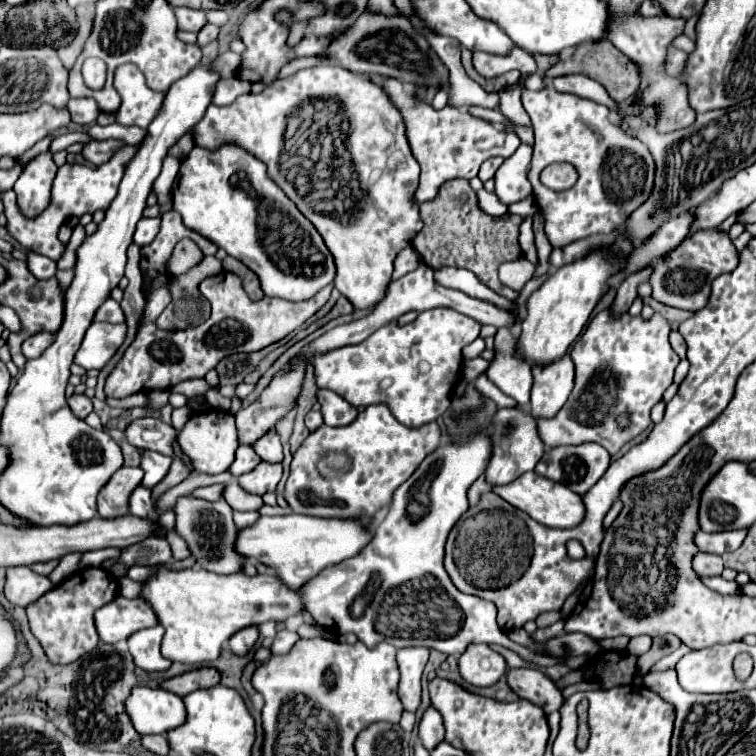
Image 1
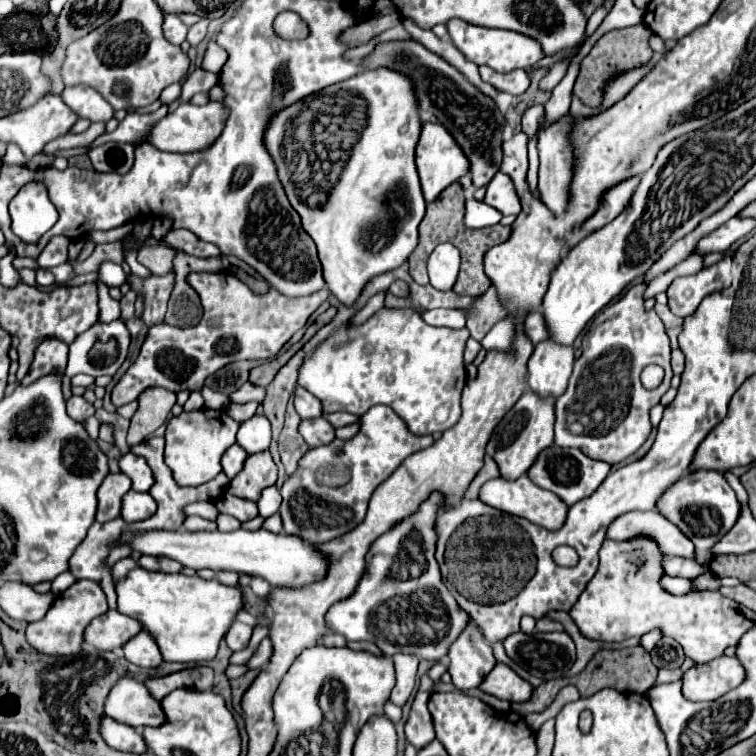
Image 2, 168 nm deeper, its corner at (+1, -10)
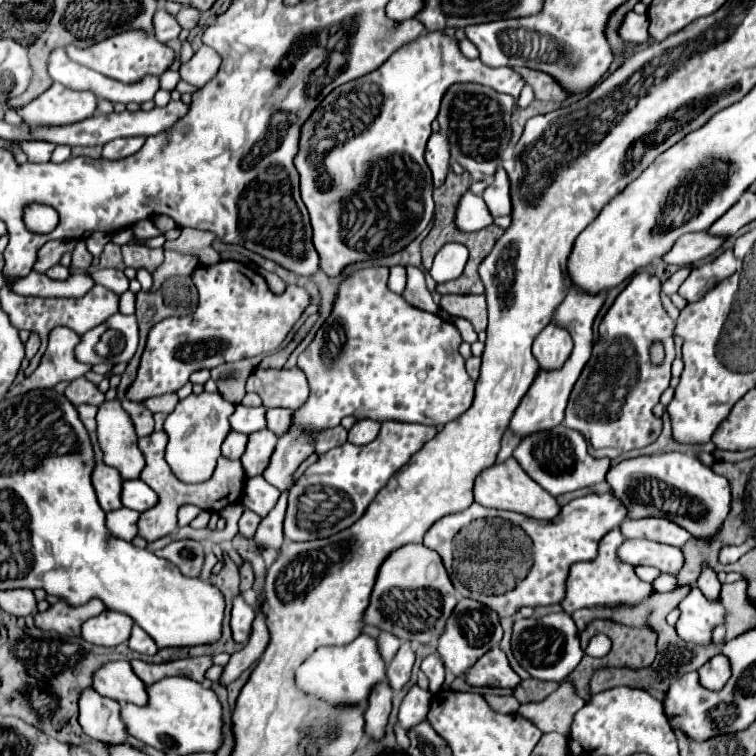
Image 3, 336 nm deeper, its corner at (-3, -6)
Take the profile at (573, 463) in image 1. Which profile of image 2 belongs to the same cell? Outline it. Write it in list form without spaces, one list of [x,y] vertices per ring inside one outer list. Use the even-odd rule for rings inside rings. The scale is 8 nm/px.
[[[552,444],[536,456],[534,464],[530,466],[530,472],[526,472],[526,474],[534,484],[538,484],[544,490],[554,492],[562,502],[572,506],[578,500],[590,496],[604,482],[608,472],[610,472],[610,464],[592,460],[586,454],[582,454],[578,448],[560,448],[560,446]]]

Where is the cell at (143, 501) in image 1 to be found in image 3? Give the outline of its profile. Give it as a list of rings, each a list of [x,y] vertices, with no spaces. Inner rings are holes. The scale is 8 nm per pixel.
[[[126,480],[124,482],[124,486],[122,486],[122,504],[126,508],[146,512],[146,510],[154,508],[156,502],[158,502],[156,492],[150,490],[148,484],[144,484],[142,480]]]

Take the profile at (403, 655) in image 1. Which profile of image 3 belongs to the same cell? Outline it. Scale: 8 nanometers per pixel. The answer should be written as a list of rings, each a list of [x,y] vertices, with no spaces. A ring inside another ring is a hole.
[[[402,642],[398,654],[394,656],[392,664],[386,668],[386,676],[390,680],[392,690],[402,690],[406,686],[406,682],[410,680],[412,674],[412,666],[414,666],[414,650],[410,642]]]

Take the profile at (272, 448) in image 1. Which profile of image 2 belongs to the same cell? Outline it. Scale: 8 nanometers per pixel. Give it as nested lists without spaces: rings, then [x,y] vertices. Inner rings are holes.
[[[254,414],[252,418],[244,420],[238,428],[236,442],[248,452],[262,452],[270,446],[270,422],[264,414]]]

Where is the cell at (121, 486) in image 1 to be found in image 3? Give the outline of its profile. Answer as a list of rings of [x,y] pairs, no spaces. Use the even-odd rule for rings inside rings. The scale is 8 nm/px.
[[[98,464],[94,468],[92,484],[94,484],[98,502],[100,502],[104,512],[112,512],[112,510],[122,508],[122,502],[120,502],[122,482],[124,482],[122,476],[114,468],[110,468],[106,464]]]

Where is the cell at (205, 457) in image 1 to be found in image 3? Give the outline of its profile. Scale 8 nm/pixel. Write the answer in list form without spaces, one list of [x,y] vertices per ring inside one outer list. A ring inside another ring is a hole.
[[[202,392],[202,394],[190,394],[186,400],[180,400],[174,412],[168,414],[164,422],[164,432],[168,434],[168,446],[166,446],[166,462],[172,468],[172,472],[182,482],[206,482],[218,462],[220,446],[224,438],[228,436],[230,422],[228,418],[234,414],[234,404],[224,400],[218,392]]]

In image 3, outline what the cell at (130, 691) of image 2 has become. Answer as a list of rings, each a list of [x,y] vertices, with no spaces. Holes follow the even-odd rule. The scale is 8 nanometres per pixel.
[[[108,662],[94,674],[94,690],[120,704],[148,704],[146,684],[134,674],[130,662]]]

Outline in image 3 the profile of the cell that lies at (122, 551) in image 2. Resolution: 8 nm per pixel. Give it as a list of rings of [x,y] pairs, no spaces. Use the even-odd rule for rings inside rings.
[[[152,432],[150,436],[146,438],[140,438],[138,440],[138,446],[140,450],[144,452],[146,456],[146,466],[140,474],[140,480],[146,482],[156,494],[158,494],[158,504],[146,512],[140,514],[140,520],[138,520],[138,536],[144,538],[146,542],[152,542],[160,536],[166,536],[166,534],[172,534],[176,530],[176,512],[182,504],[196,504],[208,512],[220,512],[222,508],[226,508],[230,502],[236,504],[240,498],[242,498],[242,488],[244,488],[244,470],[242,470],[242,464],[238,460],[228,460],[228,458],[220,458],[218,460],[218,466],[216,466],[216,472],[210,480],[202,482],[202,484],[184,484],[180,482],[170,466],[166,464],[164,460],[164,452],[166,452],[166,444],[168,444],[168,436],[166,432]]]

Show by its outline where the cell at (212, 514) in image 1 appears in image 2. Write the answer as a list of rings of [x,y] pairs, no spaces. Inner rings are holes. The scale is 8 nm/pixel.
[[[190,516],[190,518],[184,520],[182,528],[188,530],[188,532],[194,532],[194,530],[216,530],[216,522],[204,520],[204,518],[200,518],[200,516]]]

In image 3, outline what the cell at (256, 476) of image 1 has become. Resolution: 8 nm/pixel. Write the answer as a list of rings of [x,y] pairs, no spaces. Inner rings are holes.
[[[260,430],[248,436],[246,452],[240,458],[246,478],[262,476],[262,472],[266,470],[266,464],[270,464],[270,456],[274,454],[276,440],[278,440],[276,434],[270,430]]]

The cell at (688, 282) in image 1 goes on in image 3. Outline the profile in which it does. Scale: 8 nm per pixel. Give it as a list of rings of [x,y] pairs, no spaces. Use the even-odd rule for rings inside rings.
[[[726,250],[712,262],[696,266],[692,270],[692,274],[682,282],[678,294],[686,302],[696,302],[706,292],[710,292],[714,286],[718,286],[722,280],[730,278],[734,272],[736,272],[736,258],[734,258],[732,250]]]

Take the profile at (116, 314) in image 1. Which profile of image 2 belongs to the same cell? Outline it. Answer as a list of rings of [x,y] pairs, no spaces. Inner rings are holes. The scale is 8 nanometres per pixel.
[[[97,282],[98,296],[100,296],[100,322],[112,322],[120,318],[120,302],[112,300],[108,288],[103,283]]]

